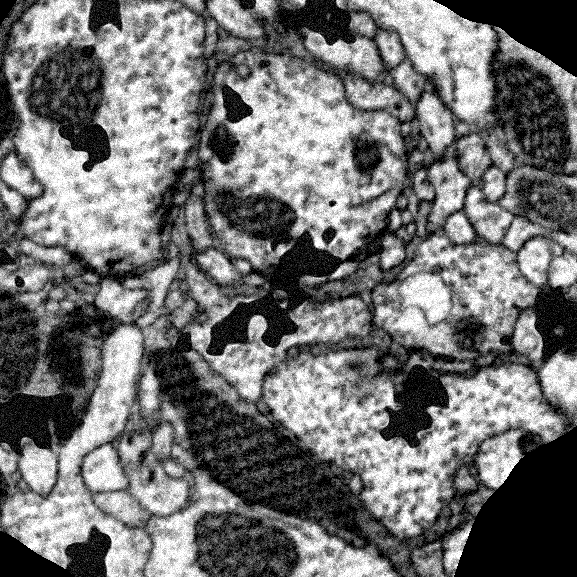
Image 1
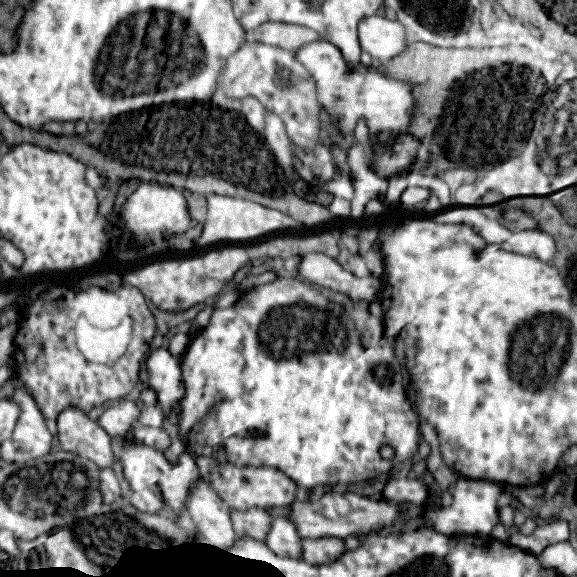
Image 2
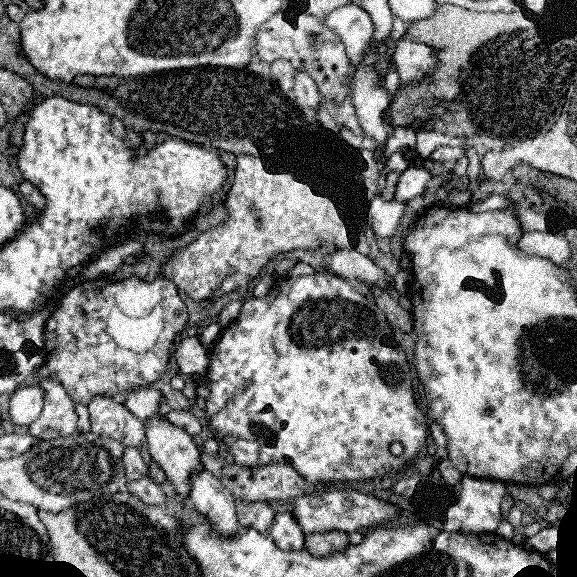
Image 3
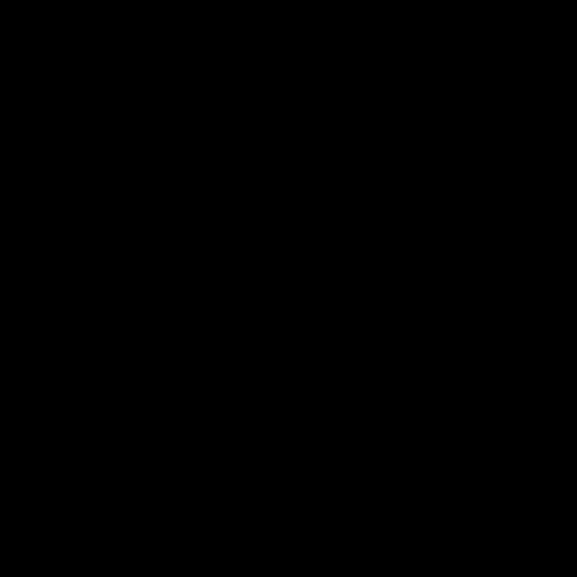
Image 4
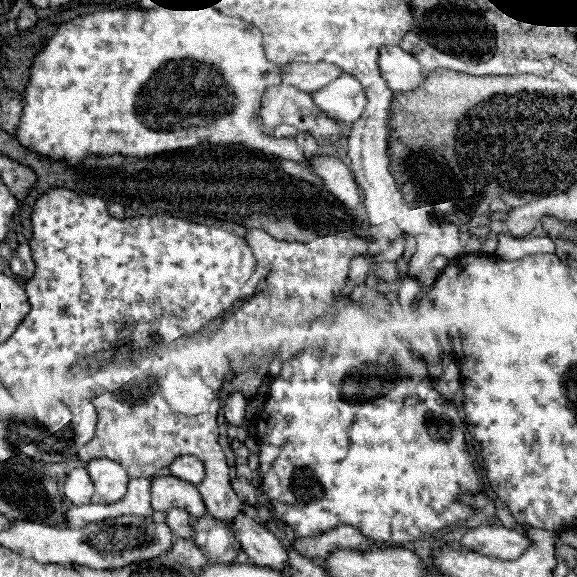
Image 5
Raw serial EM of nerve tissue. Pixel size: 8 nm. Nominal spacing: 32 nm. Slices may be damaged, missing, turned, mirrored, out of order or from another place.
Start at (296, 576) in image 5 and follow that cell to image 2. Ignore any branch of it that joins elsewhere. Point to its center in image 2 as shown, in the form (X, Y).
(254, 524)

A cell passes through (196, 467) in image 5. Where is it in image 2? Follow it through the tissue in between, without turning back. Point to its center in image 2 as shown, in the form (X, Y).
(119, 419)

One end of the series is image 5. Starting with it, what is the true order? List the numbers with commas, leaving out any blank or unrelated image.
5, 1, 3, 2

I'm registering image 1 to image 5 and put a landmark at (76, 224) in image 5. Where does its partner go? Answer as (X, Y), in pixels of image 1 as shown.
(399, 495)

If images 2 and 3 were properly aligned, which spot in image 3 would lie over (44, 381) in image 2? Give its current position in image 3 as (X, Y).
(74, 365)

